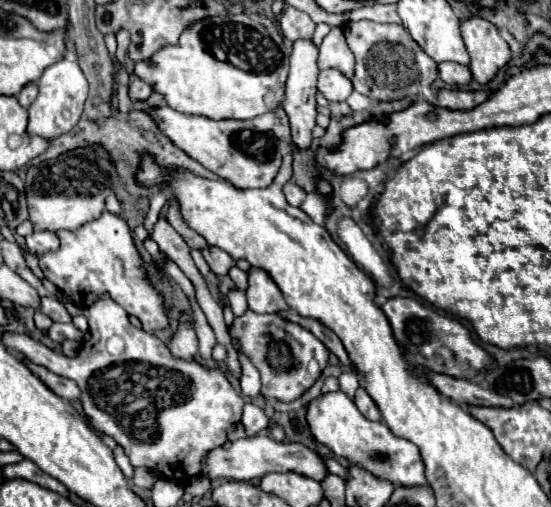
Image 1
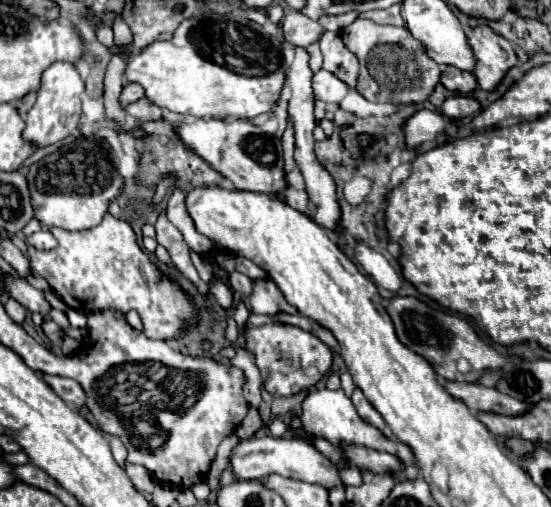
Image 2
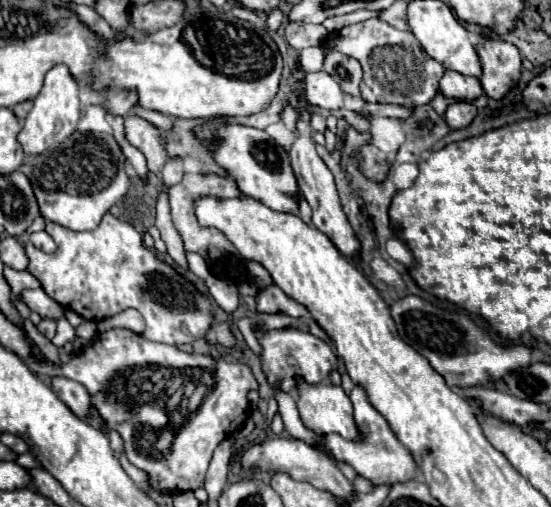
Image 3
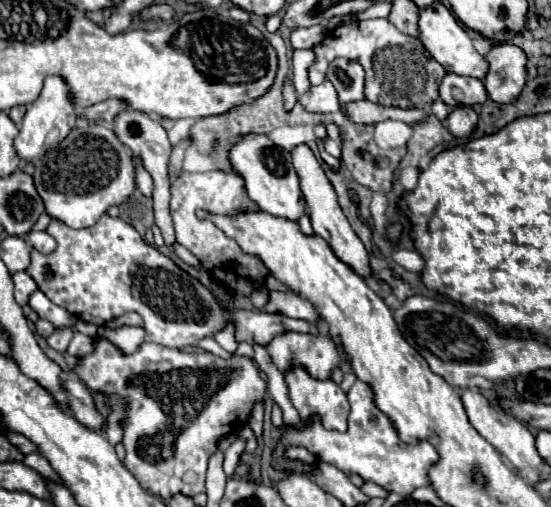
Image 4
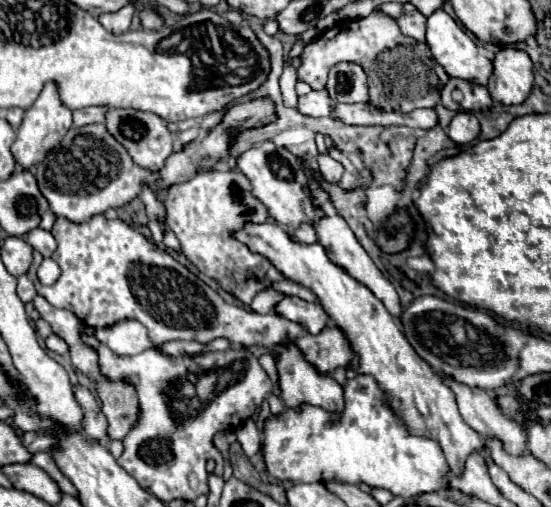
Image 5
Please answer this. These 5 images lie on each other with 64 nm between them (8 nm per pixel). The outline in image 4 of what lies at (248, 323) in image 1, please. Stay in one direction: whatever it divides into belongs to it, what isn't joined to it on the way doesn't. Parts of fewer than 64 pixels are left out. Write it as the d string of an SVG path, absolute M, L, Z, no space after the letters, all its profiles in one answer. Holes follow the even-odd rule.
M286 332L274 338L266 350L278 370L286 372L290 366L304 366L318 380L330 378L332 370L342 362L342 350L334 340L330 344L330 336L324 334Z

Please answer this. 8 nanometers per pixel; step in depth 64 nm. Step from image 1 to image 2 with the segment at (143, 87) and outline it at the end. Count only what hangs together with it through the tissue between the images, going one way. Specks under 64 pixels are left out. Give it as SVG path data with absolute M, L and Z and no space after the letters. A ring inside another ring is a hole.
M128 84L128 86L124 86L122 92L120 92L120 106L122 106L122 110L128 104L132 104L132 102L136 102L140 98L144 98L144 88L140 84Z

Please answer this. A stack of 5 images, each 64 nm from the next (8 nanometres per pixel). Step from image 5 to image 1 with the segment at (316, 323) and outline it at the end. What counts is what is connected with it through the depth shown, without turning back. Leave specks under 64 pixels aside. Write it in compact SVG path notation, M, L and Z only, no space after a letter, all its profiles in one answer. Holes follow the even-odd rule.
M258 268L250 270L246 296L248 296L250 310L258 314L278 314L282 310L288 310L288 304L280 288L264 270L258 270Z

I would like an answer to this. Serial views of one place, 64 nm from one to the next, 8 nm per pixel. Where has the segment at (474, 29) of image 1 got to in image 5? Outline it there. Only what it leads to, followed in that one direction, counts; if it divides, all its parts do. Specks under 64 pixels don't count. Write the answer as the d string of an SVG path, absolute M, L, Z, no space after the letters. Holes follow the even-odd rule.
M512 46L502 48L494 58L494 74L488 82L492 100L504 106L522 104L534 88L532 60L526 52Z

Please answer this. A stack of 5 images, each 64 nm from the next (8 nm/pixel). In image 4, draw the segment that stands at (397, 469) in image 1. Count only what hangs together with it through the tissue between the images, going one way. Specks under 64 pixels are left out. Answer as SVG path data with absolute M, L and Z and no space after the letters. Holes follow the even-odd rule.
M302 366L288 368L284 380L290 402L304 422L308 422L312 414L318 414L324 428L346 430L348 398L334 380L316 380Z

